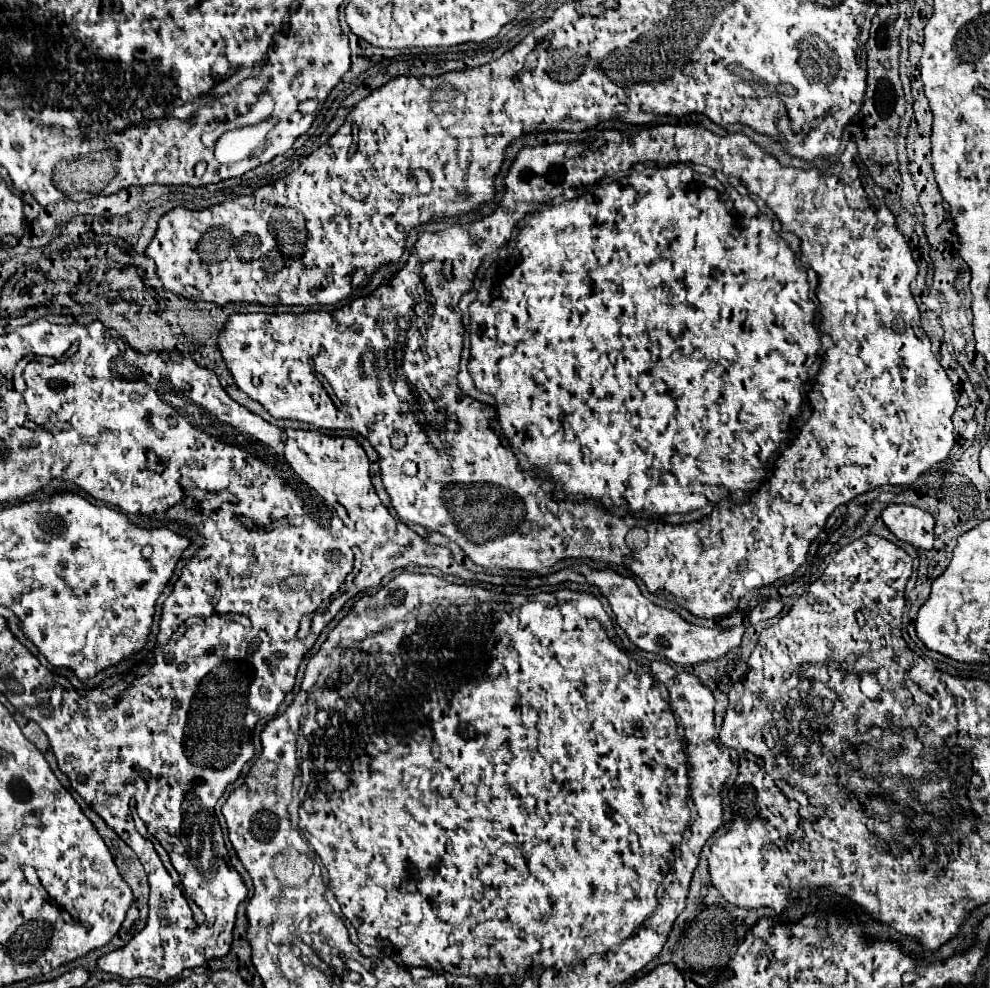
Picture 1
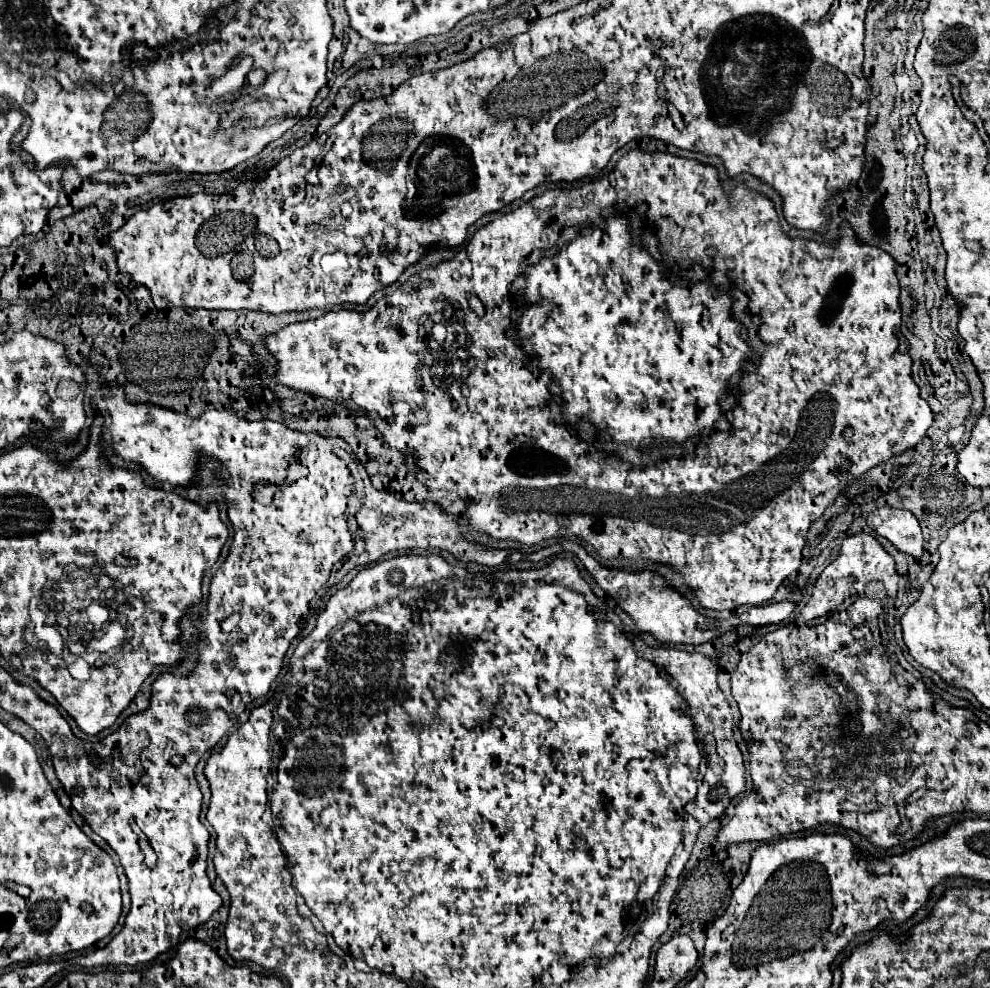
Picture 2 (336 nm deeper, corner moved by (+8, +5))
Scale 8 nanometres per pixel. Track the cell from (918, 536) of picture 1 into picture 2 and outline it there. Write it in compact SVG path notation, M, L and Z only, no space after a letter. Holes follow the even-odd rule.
M879 507L867 515L867 525L881 537L889 539L899 551L913 557L923 555L923 535L919 521L911 511Z

